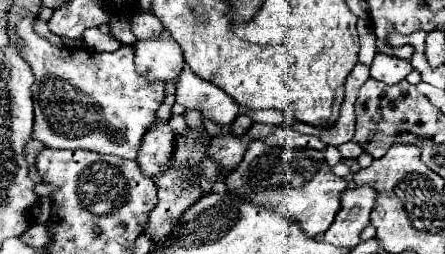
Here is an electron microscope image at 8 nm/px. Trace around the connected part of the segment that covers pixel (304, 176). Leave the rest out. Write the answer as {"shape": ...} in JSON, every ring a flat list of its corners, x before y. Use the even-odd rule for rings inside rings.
{"shape":[[252,141,240,165,226,177,226,187,230,193,252,201,254,205,264,205,266,209,272,209,290,221,296,221,310,237,324,233,332,225,336,213,340,211,340,195,346,185,348,183,342,177,336,177,330,171,324,159,292,161,292,153,288,149,270,147,262,141]]}

